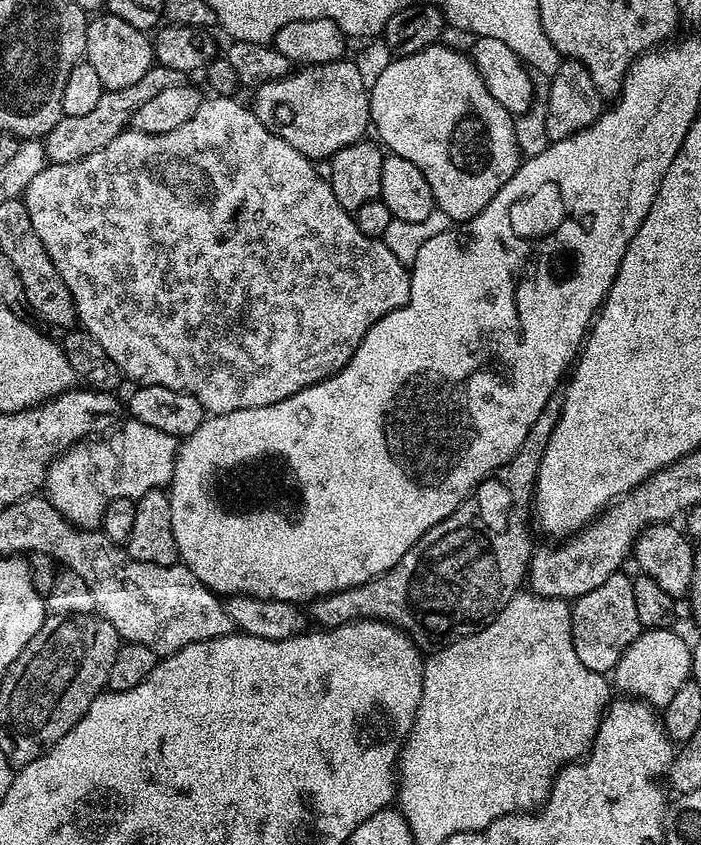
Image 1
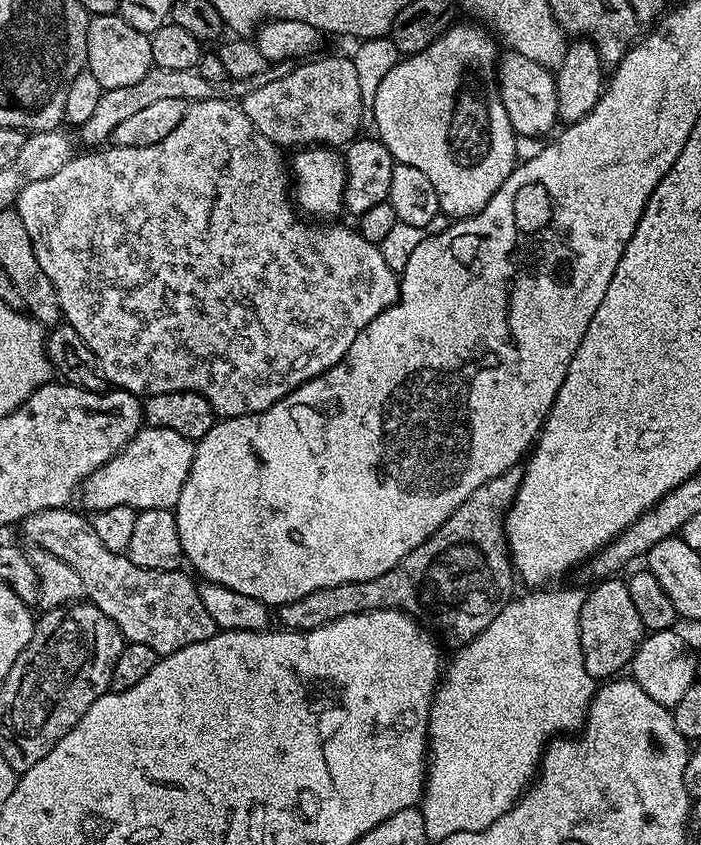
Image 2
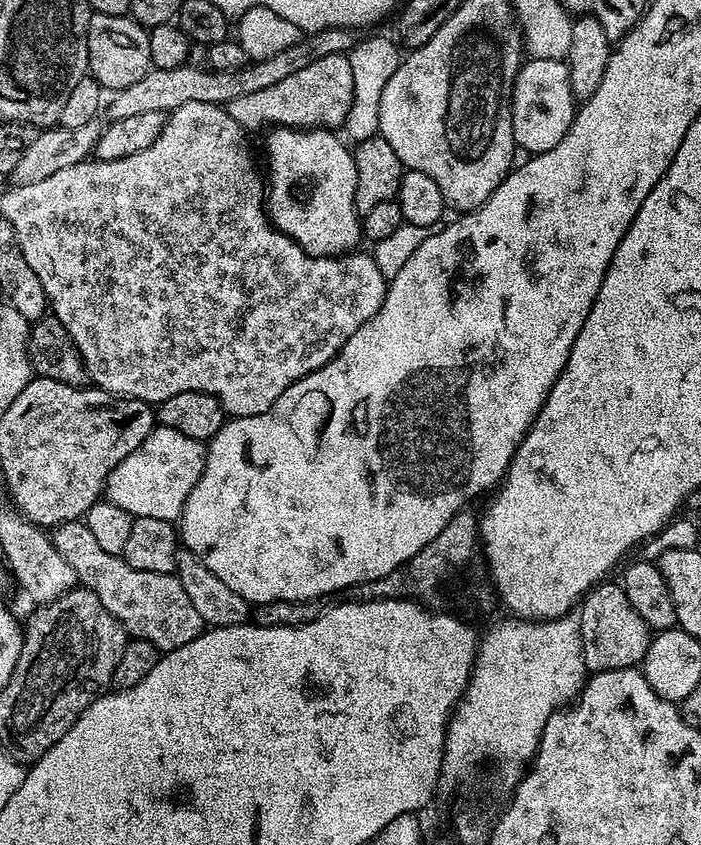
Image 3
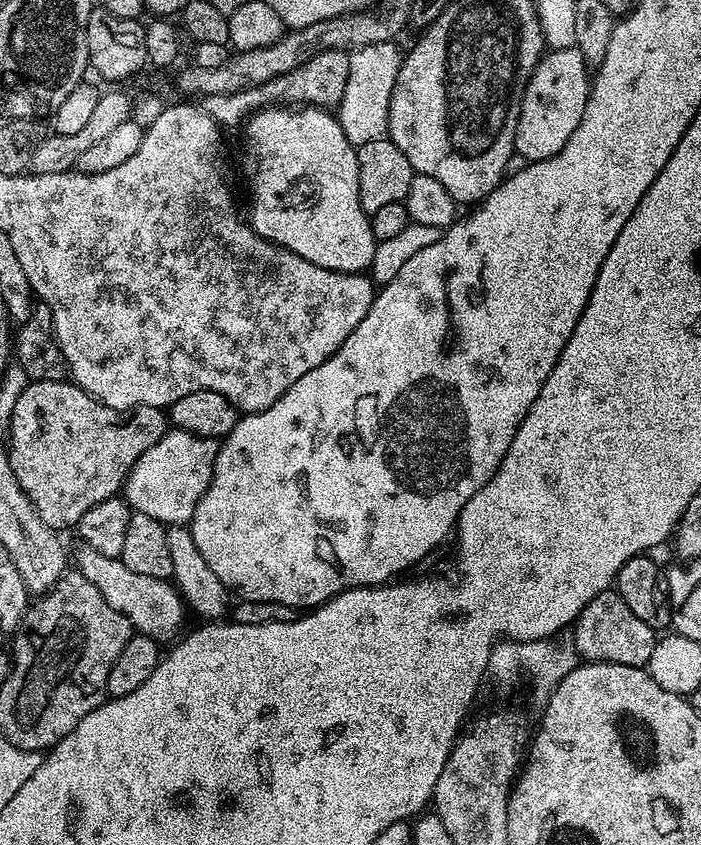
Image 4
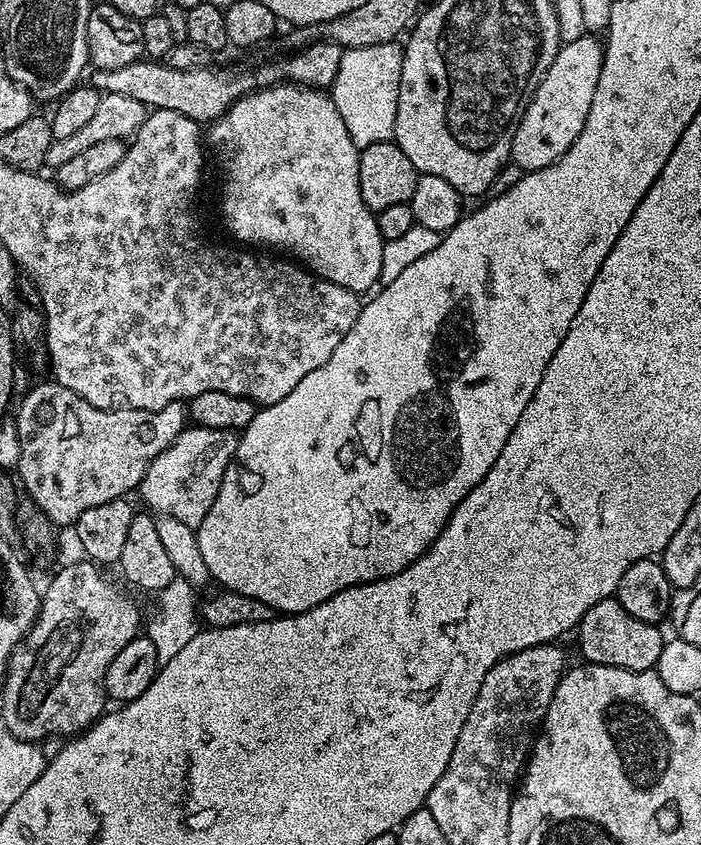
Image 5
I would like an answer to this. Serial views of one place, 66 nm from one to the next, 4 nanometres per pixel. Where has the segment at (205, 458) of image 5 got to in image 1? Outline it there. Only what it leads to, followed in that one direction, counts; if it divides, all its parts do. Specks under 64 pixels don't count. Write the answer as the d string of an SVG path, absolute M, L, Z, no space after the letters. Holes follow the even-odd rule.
M131 418L125 421L119 425L120 432L111 433L112 444L107 444L104 438L89 439L57 456L48 467L43 486L46 499L77 528L99 529L106 506L114 498L137 501L150 490L163 489L172 483L177 437Z

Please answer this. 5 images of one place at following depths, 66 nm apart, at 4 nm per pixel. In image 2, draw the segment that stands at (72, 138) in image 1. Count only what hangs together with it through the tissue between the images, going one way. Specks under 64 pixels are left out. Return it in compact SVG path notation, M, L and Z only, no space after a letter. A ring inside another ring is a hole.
M277 60L269 63L262 74L254 74L254 78L245 80L228 80L219 85L214 82L206 82L202 74L198 74L195 68L186 70L162 70L155 66L146 74L146 78L134 82L134 86L118 86L118 90L106 90L102 98L98 98L98 110L94 110L94 115L85 124L79 125L78 132L82 139L88 143L88 146L104 146L111 141L114 129L144 107L150 106L153 102L158 102L162 98L182 98L189 102L197 100L214 100L217 99L218 92L224 98L243 98L250 94L258 86L266 86L266 82L274 82L278 78L286 78L290 70L294 67L291 60Z

